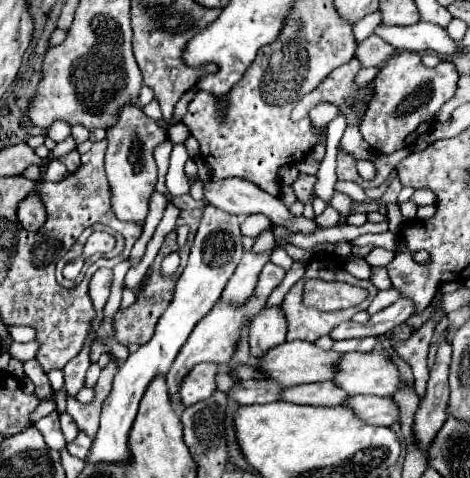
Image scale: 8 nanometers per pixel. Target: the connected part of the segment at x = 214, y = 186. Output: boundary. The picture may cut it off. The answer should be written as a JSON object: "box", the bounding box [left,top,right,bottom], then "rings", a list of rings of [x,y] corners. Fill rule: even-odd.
{"box":[204,178,318,234],"rings":[[[226,178],[226,180],[206,180],[204,182],[204,200],[208,200],[210,204],[214,204],[216,208],[228,212],[228,214],[236,214],[236,216],[250,216],[250,214],[264,214],[270,218],[270,222],[274,226],[284,226],[290,232],[302,232],[302,234],[312,234],[314,230],[318,230],[318,224],[314,218],[304,218],[304,216],[294,216],[288,206],[278,198],[272,196],[268,192],[264,192],[262,188],[254,186],[252,182],[246,182],[242,178]]]}

